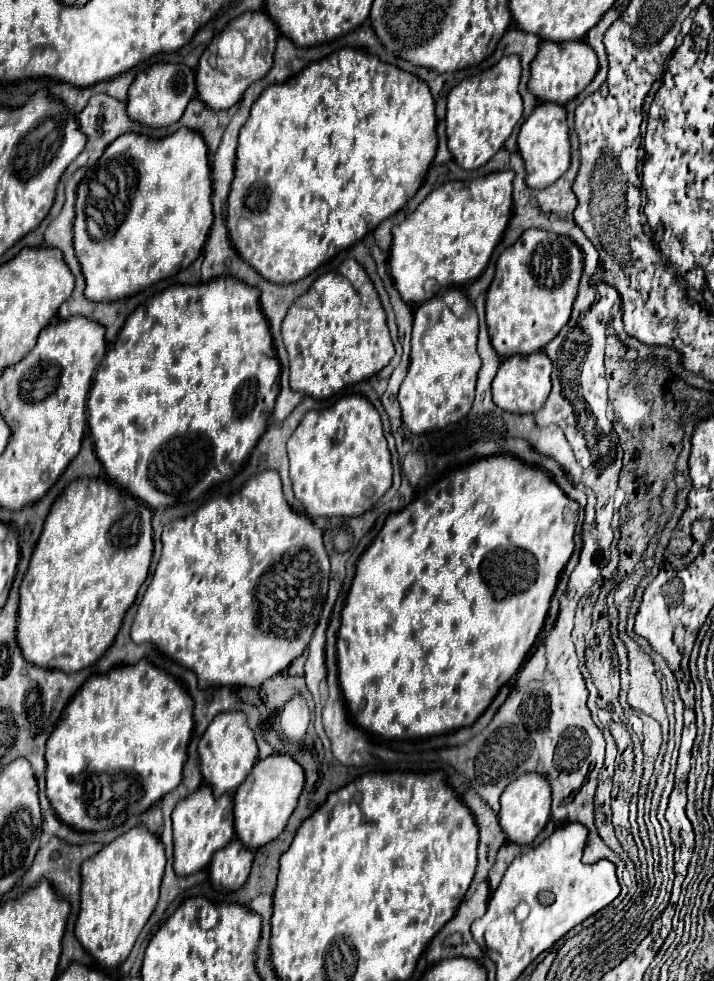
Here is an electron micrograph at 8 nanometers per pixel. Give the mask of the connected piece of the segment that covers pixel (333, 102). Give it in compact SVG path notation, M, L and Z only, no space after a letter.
M341 48L333 52L331 56L309 64L299 74L291 76L283 84L269 86L251 108L251 114L247 122L243 124L239 132L237 142L237 160L235 160L235 178L231 182L231 190L227 196L227 228L229 238L235 250L241 254L241 258L255 268L265 280L273 280L273 284L295 284L297 280L303 280L313 270L317 270L325 260L333 258L341 250L351 248L357 244L363 236L373 232L383 220L399 212L421 188L425 182L427 170L435 158L437 150L437 118L435 118L435 102L429 92L429 86L419 80L417 76L393 66L381 62L377 56L367 54L357 48Z

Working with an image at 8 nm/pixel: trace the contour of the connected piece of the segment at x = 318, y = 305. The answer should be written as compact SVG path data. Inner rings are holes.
M341 264L337 270L321 276L297 302L291 306L283 320L283 342L289 354L291 388L311 398L329 398L343 386L361 382L383 370L395 354L391 334L387 328L387 316L381 306L379 294L373 288L365 268L361 264Z

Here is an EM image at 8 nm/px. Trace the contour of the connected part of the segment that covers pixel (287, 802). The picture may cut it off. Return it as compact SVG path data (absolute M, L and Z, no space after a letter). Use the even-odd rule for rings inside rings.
M273 754L265 760L257 760L245 782L235 792L235 832L239 840L253 850L275 840L285 828L291 812L297 808L303 786L303 768L289 754Z

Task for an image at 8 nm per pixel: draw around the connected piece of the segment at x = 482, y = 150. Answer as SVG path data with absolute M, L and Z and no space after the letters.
M505 56L489 70L463 80L447 96L447 138L455 162L465 170L485 166L505 144L523 114L519 94L521 62L519 56Z

